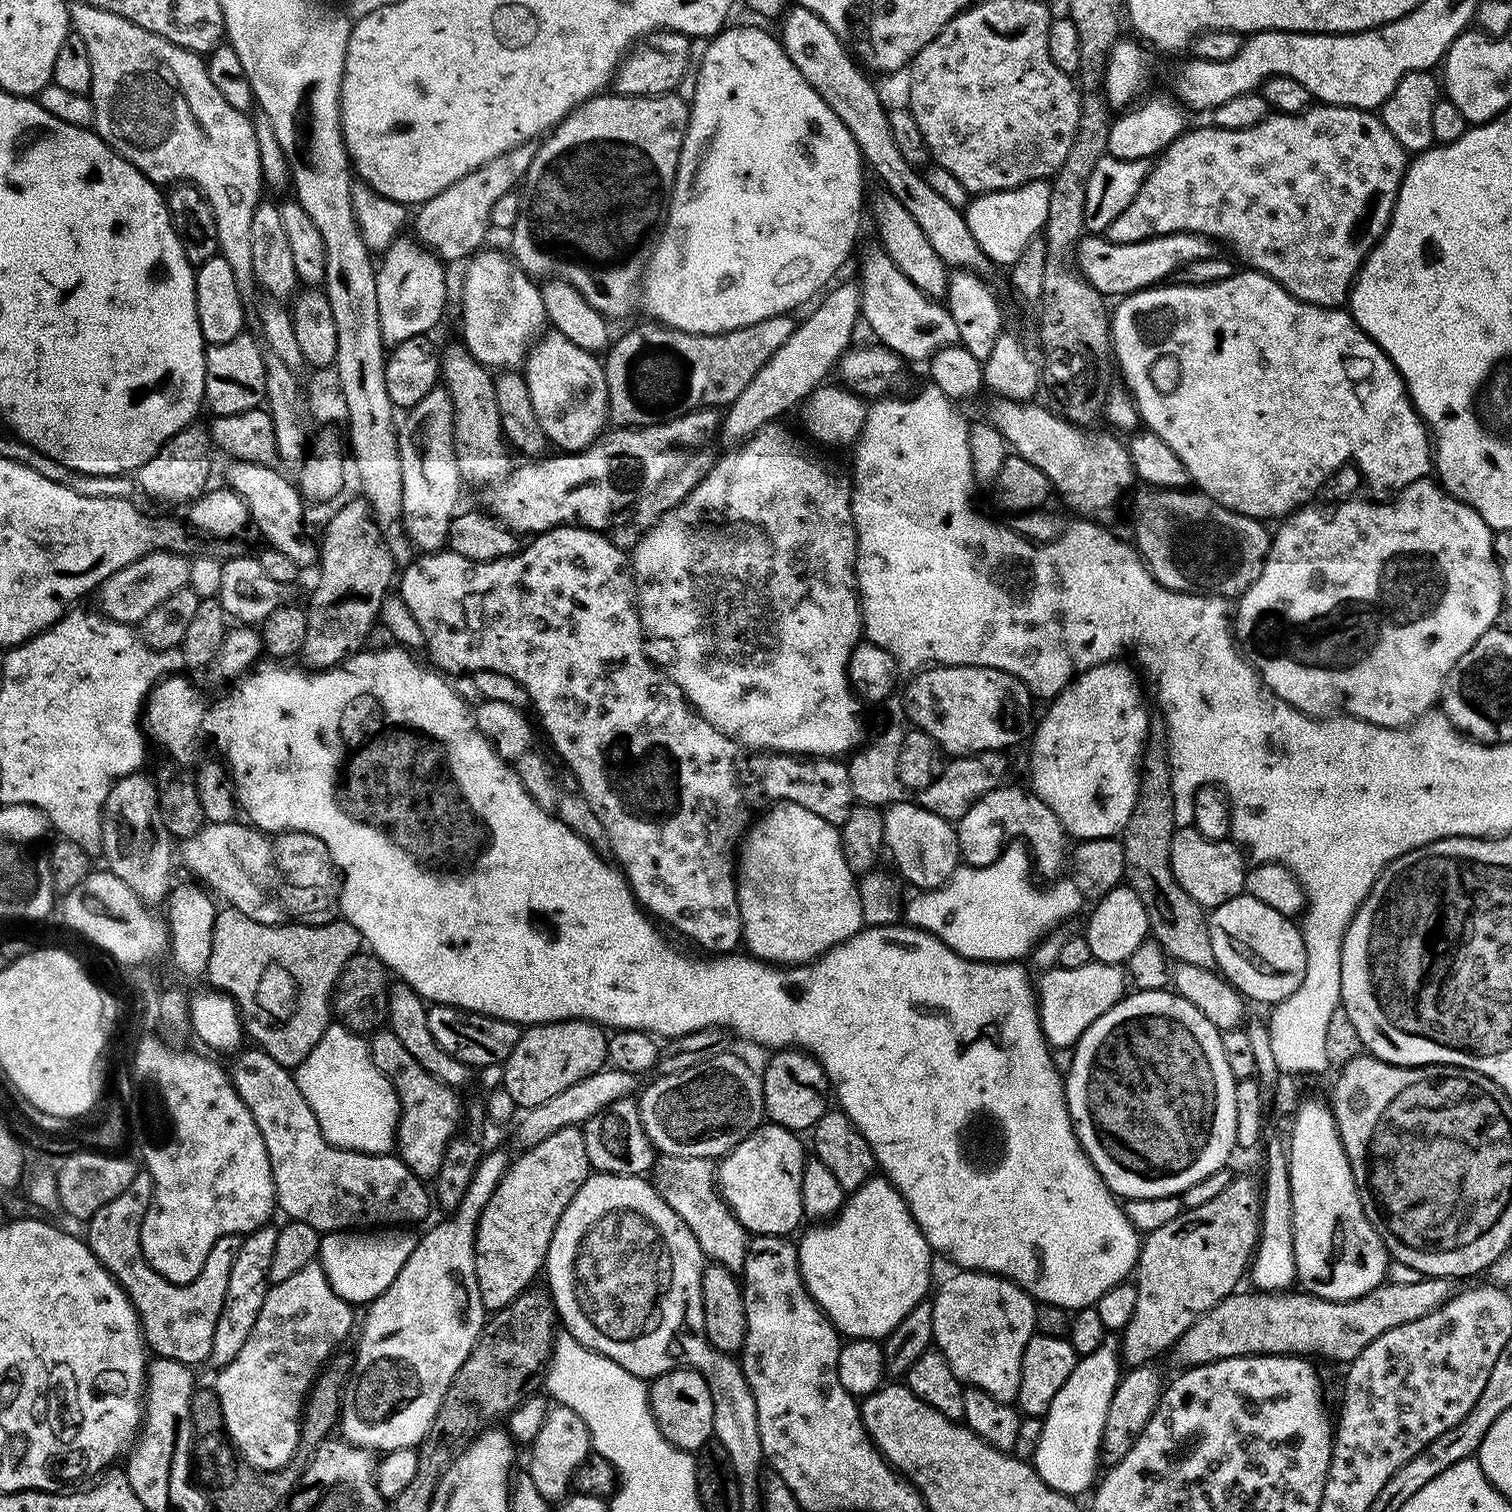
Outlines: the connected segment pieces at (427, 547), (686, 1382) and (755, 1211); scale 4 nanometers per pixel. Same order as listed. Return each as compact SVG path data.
M442 386L432 388L430 394L426 394L426 398L422 398L422 402L407 409L405 416L408 417L402 420L398 428L400 461L402 462L402 508L404 510L402 518L409 539L421 553L438 552L449 543L451 524L461 507L459 504L462 481L456 461L456 439L452 433L454 430L452 403L447 390Z
M675 1368L655 1377L648 1390L648 1401L662 1434L675 1448L692 1454L713 1439L714 1406L710 1398L710 1386L700 1372L692 1368Z
M764 1122L719 1161L716 1169L718 1191L749 1233L788 1236L796 1227L801 1227L800 1220L805 1219L802 1174L806 1163L806 1144L800 1140L803 1139L788 1128Z

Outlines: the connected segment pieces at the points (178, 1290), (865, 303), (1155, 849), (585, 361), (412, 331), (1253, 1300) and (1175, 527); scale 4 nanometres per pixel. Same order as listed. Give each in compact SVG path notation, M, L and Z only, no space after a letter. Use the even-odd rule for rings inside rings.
M146 1170L137 1171L134 1182L130 1182L130 1186L126 1186L126 1190L122 1190L122 1194L118 1194L118 1198L106 1202L106 1206L102 1206L102 1210L98 1210L87 1220L86 1243L88 1249L94 1254L94 1258L98 1258L98 1262L105 1270L120 1283L120 1288L127 1294L128 1301L134 1306L140 1319L140 1328L144 1331L145 1345L156 1356L170 1358L174 1362L182 1362L189 1366L197 1366L196 1364L202 1363L203 1360L205 1363L212 1355L214 1326L218 1326L218 1314L222 1314L222 1302L226 1302L226 1286L230 1283L230 1269L234 1266L234 1257L238 1255L241 1237L222 1238L212 1247L210 1254L206 1254L206 1262L202 1266L198 1278L194 1278L188 1284L172 1284L166 1278L162 1278L162 1274L153 1270L148 1265L148 1259L142 1254L140 1227L144 1221L146 1210L151 1204L152 1179L150 1174Z
M873 246L860 264L860 314L863 323L877 336L879 343L897 352L901 360L927 362L930 357L951 344L959 344L958 326L950 318L947 307L939 299L927 296L894 262L884 249Z
M1156 714L1149 719L1134 810L1120 836L1124 850L1124 880L1127 887L1138 894L1146 912L1149 933L1165 955L1177 963L1215 971L1216 959L1206 929L1205 911L1182 890L1182 886L1178 886L1170 866L1170 842L1176 830L1168 726L1163 715Z
M548 330L529 347L522 365L530 402L534 402L534 414L538 414L538 422L549 441L565 453L589 448L606 428L608 391L603 363L596 359L593 353L570 342L566 334Z
M398 238L382 254L376 268L376 289L378 290L378 322L382 330L385 345L395 346L406 342L406 338L423 336L431 333L431 328L444 316L444 307L448 300L448 276L444 273L445 261L441 260L435 252L428 251L419 240L415 238Z
M1421 1278L1418 1282L1385 1282L1374 1290L1362 1294L1356 1300L1327 1300L1311 1296L1303 1290L1287 1291L1241 1291L1226 1297L1222 1302L1196 1317L1196 1321L1180 1335L1170 1349L1170 1357L1177 1364L1177 1369L1196 1368L1199 1364L1218 1362L1235 1356L1291 1356L1293 1354L1312 1354L1317 1352L1328 1360L1344 1360L1351 1362L1374 1342L1386 1330L1394 1330L1394 1326L1406 1326L1406 1322L1414 1322L1414 1318L1422 1318L1422 1314L1430 1314L1438 1306L1442 1306L1453 1295L1453 1281L1448 1278ZM1264 1324L1276 1324L1276 1344L1264 1333Z
M1199 490L1140 491L1144 492L1136 496L1134 547L1162 586L1195 596L1239 598L1262 574L1270 537L1257 517L1238 514Z

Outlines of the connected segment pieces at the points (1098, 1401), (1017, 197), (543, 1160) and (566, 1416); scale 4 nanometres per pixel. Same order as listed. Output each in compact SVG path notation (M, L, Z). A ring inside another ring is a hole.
M1105 1339L1104 1345L1094 1350L1094 1354L1077 1359L1074 1374L1066 1378L1066 1386L1058 1390L1050 1410L1042 1417L1041 1434L1034 1451L1034 1467L1054 1490L1076 1498L1079 1492L1087 1493L1097 1483L1096 1464L1100 1460L1106 1410L1121 1375L1117 1341Z
M1032 180L1005 192L986 192L969 199L963 209L964 221L978 246L993 265L1009 266L1018 259L1027 244L1044 231L1044 211L1048 205L1048 180Z
M579 1127L558 1129L542 1142L531 1145L517 1160L515 1157L509 1163L504 1176L490 1194L490 1200L486 1202L476 1227L476 1281L482 1294L482 1306L489 1313L504 1308L510 1301L519 1298L526 1289L533 1287L535 1280L532 1279L536 1275L539 1277L544 1267L554 1226L558 1224L558 1218L562 1218L562 1210L570 1206L574 1194L589 1175L586 1142Z
M559 1406L549 1407L546 1422L542 1422L542 1430L538 1430L538 1438L534 1438L530 1452L532 1461L526 1464L526 1471L530 1474L530 1478L534 1478L538 1494L542 1494L549 1502L564 1500L573 1487L580 1464L592 1452L592 1439L586 1430L586 1422L582 1422L582 1418L574 1414L574 1410Z

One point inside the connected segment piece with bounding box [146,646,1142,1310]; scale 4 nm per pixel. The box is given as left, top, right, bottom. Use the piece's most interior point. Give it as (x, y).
(463, 884)

